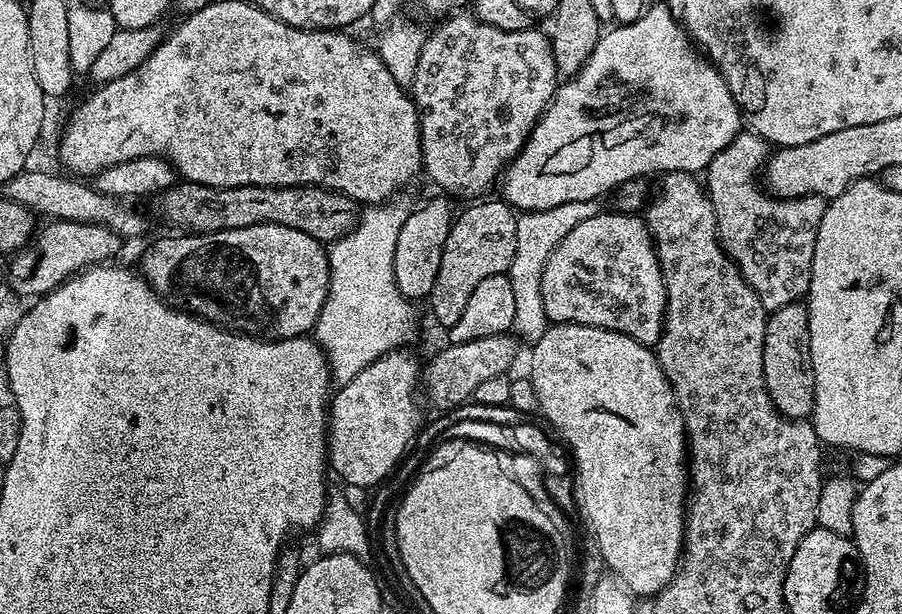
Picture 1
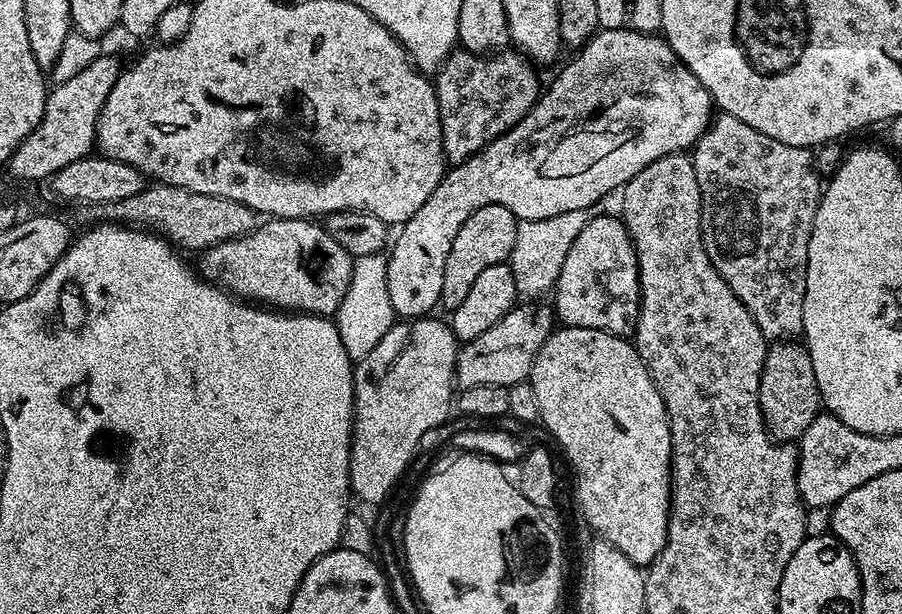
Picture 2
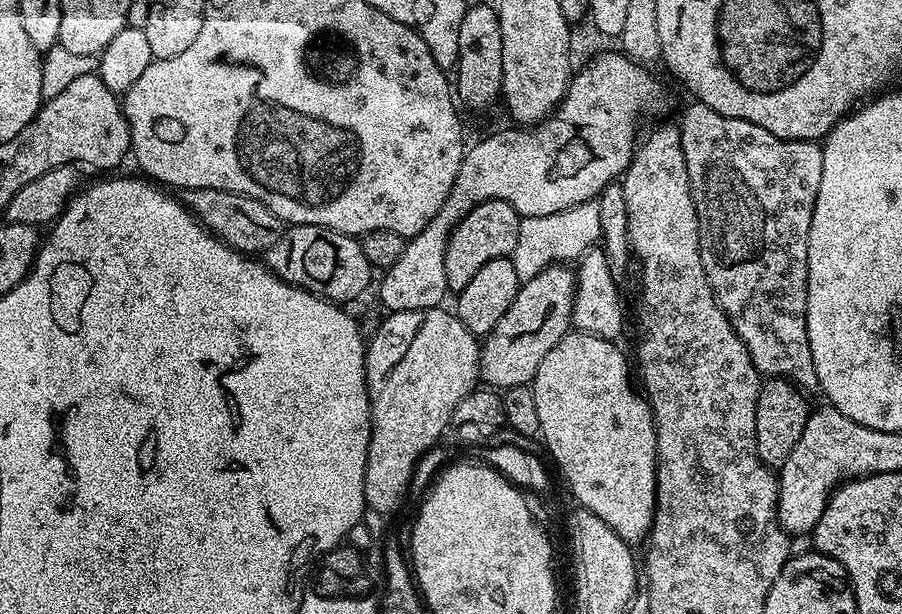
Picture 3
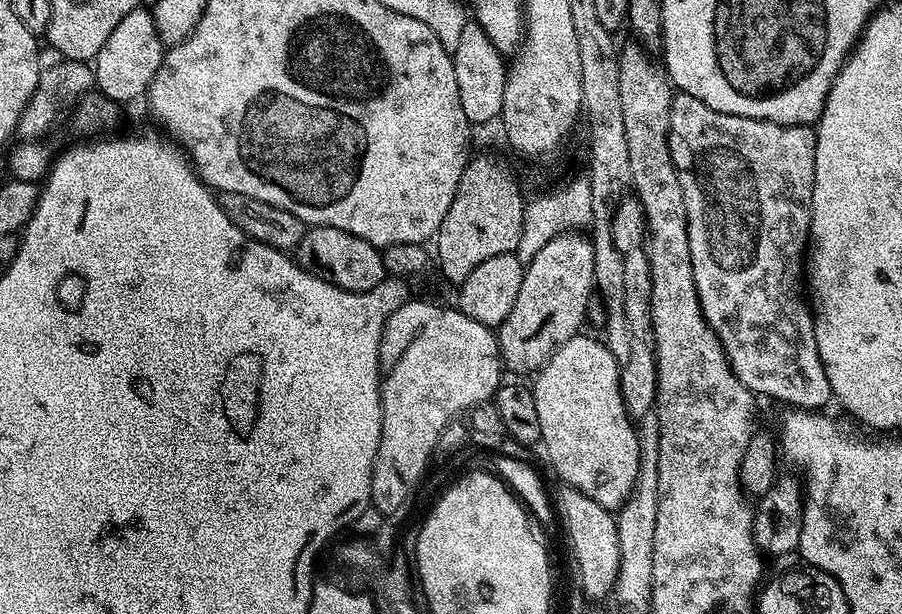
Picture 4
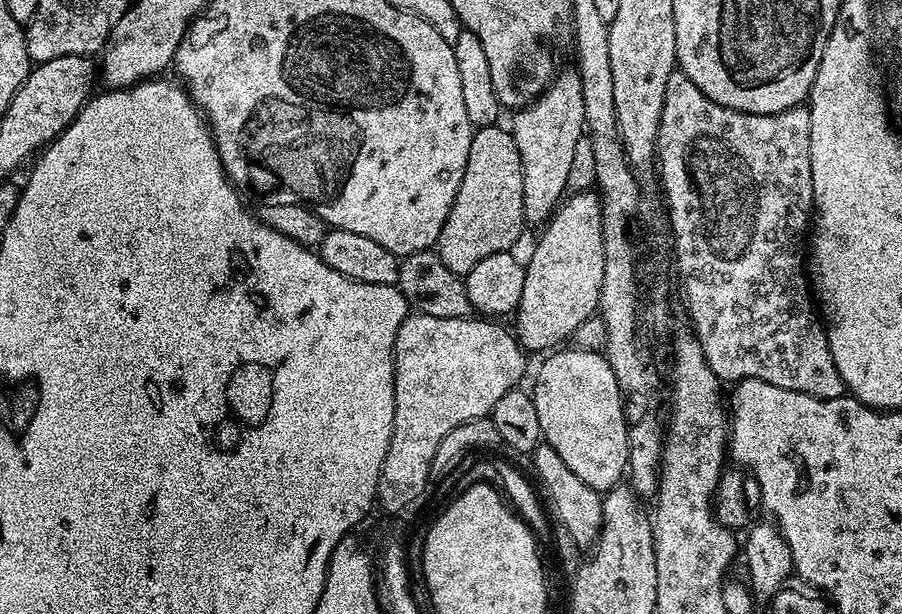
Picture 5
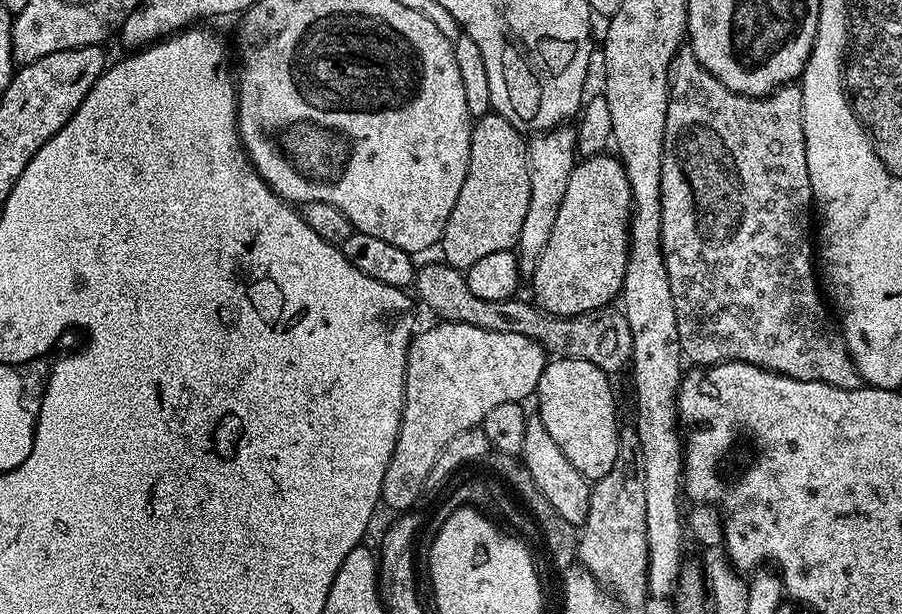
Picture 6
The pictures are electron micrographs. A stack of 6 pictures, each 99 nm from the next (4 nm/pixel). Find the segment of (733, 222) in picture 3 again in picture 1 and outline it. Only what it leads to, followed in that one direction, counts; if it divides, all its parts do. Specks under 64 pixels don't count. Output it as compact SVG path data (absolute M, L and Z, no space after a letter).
M741 130L723 150L714 154L703 173L702 183L712 203L720 245L736 263L754 294L758 294L764 309L771 313L807 297L812 281L814 246L826 201L823 196L782 200L765 190L758 177L769 155L768 141L754 131Z

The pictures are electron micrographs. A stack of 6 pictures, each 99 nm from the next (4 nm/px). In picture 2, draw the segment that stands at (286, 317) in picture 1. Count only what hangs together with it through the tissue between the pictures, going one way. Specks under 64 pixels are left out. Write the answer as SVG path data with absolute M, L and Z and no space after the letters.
M272 218L264 223L244 236L204 249L198 256L199 275L237 298L263 302L273 310L281 308L296 314L335 317L350 286L353 256L338 246L323 223L308 218Z

